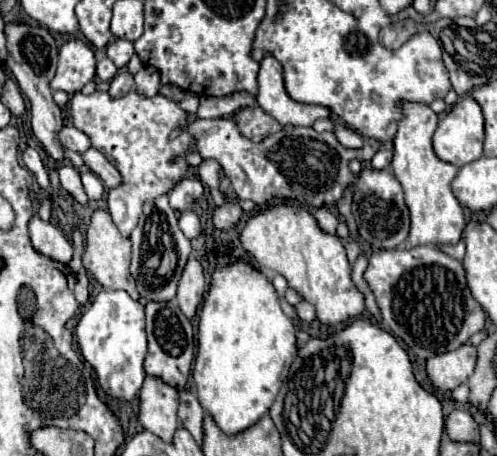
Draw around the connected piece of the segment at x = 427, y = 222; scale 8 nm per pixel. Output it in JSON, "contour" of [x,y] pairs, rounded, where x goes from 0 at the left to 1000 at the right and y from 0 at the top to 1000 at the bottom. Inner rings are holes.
{"contour":[[[803,219],[799,232],[807,237],[811,254],[791,303],[787,377],[815,421],[815,443],[827,469],[827,513],[815,526],[815,544],[835,544],[847,535],[920,535],[936,500],[936,465],[907,421],[907,395],[924,368],[879,346],[871,329],[867,303],[883,259],[859,228]]]}

